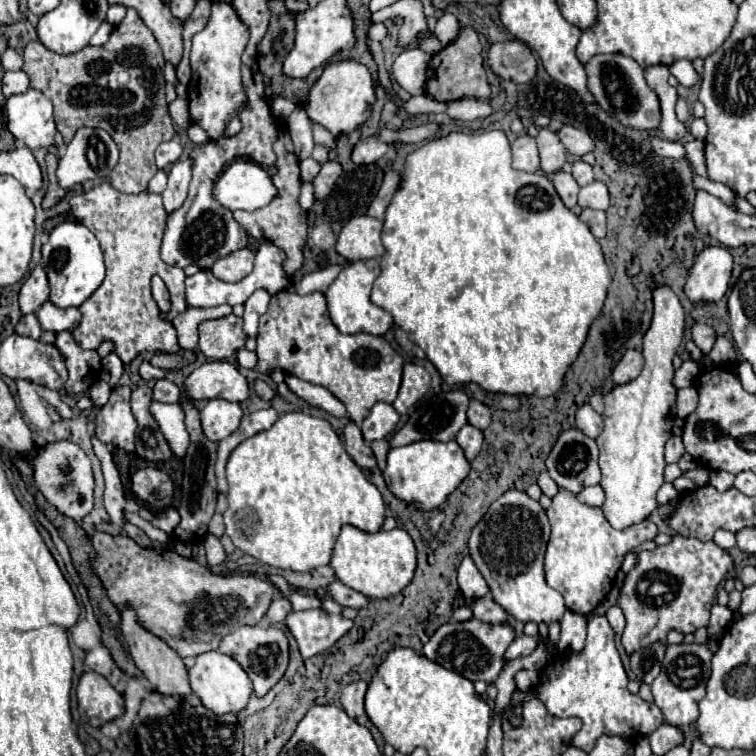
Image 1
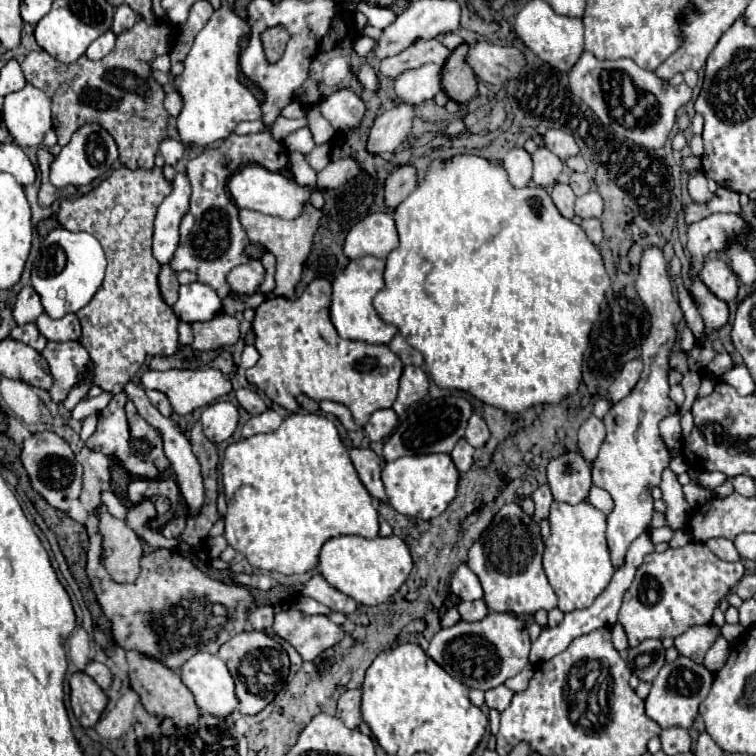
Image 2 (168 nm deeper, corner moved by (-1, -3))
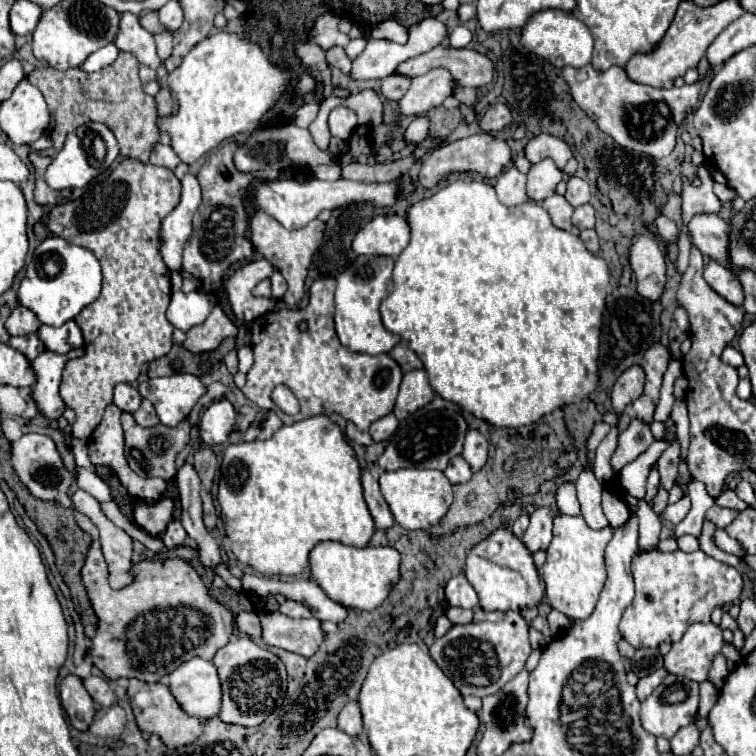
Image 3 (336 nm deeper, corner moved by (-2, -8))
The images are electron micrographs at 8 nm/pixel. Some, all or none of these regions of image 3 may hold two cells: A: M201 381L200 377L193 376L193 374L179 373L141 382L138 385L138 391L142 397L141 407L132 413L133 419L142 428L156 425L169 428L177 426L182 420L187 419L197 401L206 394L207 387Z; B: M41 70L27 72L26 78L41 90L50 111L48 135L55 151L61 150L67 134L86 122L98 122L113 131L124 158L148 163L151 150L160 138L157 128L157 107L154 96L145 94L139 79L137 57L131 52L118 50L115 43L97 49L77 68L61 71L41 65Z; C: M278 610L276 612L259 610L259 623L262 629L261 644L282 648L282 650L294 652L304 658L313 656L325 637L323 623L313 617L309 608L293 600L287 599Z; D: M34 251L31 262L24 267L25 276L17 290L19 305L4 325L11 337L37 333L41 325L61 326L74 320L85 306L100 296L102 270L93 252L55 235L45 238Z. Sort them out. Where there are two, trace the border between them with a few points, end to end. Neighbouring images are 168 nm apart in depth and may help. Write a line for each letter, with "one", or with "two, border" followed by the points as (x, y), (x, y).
A: two, border (142, 399), (145, 398), (152, 405), (160, 424)
B: two, border (120, 51), (108, 65), (101, 69), (87, 72), (80, 67)
C: two, border (279, 611), (295, 618), (312, 617)
D: two, border (19, 305), (26, 307), (41, 324)

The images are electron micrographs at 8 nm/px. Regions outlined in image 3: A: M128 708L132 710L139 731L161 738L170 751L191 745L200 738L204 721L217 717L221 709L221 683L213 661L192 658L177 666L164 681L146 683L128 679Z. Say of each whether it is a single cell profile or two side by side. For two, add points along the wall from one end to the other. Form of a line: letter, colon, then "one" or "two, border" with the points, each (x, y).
A: two, border (164, 680), (181, 709), (186, 714), (200, 718), (203, 721)

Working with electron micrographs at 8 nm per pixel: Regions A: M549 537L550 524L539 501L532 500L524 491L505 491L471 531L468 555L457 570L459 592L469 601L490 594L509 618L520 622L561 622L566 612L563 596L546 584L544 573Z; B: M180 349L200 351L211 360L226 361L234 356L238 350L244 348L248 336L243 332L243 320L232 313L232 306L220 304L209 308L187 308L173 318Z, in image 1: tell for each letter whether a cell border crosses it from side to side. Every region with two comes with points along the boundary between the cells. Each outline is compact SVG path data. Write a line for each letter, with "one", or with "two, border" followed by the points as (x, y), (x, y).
A: two, border (469, 554), (486, 582), (489, 593)
B: two, border (232, 313), (216, 319), (206, 319), (197, 327), (197, 350)

